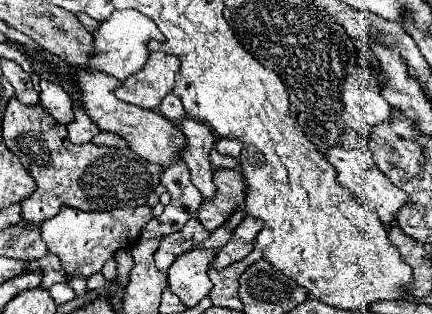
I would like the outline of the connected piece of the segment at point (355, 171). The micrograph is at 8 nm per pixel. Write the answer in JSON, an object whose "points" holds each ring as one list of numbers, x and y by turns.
{"points":[[340,143,330,147,328,153,326,153,326,159,334,163,336,171,338,171,338,181,350,189,362,203,366,203,368,207,372,207,378,215,380,215,380,221,384,223,384,227,390,227,394,223,394,215,396,211,408,203,408,195,404,191,400,191,394,183,388,181,388,177,384,177,380,171,378,171,378,165,374,163,372,159,372,153,370,151,360,151,360,149,344,149]]}

